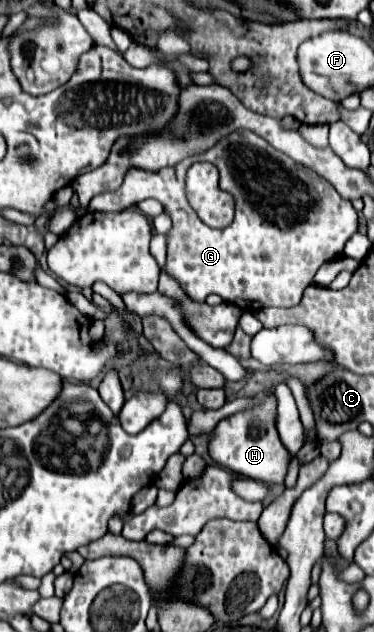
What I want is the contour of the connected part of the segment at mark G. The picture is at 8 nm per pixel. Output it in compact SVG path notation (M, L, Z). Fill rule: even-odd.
M249 130L233 132L227 138L219 140L215 148L207 150L205 154L191 156L171 168L163 168L157 172L129 170L129 176L125 176L121 188L113 192L113 204L105 204L105 212L121 212L135 202L147 198L159 200L173 220L173 228L167 234L169 246L165 272L179 282L179 286L183 288L183 292L187 292L187 296L191 296L191 300L203 302L209 294L219 294L225 302L231 302L245 312L257 312L259 308L267 306L289 308L299 304L303 290L313 284L313 276L319 266L339 258L343 254L345 242L357 232L357 212L349 200L343 200L337 190L317 172L293 162L289 156L271 148L263 138ZM201 160L217 166L219 188L233 194L235 198L235 220L223 230L215 230L203 224L187 200L185 174L193 162Z

